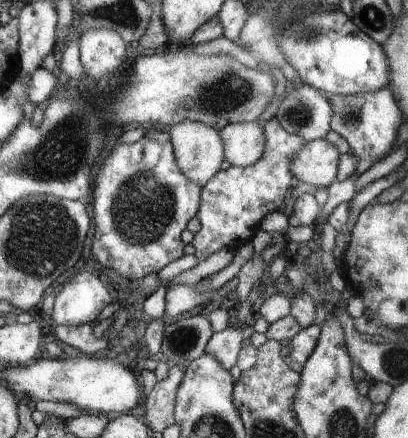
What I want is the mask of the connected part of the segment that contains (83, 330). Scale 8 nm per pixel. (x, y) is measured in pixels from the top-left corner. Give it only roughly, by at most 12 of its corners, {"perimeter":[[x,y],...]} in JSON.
{"perimeter":[[55,325],[56,339],[84,354],[108,348],[92,325]]}

